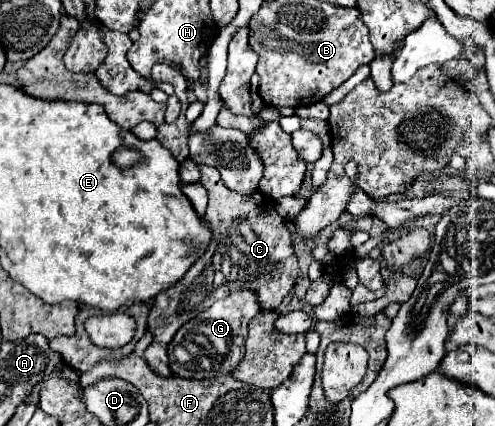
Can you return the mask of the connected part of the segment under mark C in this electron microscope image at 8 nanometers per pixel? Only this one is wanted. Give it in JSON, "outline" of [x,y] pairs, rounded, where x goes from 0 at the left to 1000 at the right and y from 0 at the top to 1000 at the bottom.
{"outline":[[[408,385],[404,408],[404,432],[420,446],[420,488],[412,512],[428,526],[432,554],[420,587],[388,620],[376,648],[352,676],[319,690],[303,714],[299,775],[307,784],[307,803],[339,808],[368,761],[424,723],[436,704],[489,676],[513,681],[533,728],[554,728],[606,648],[606,624],[590,587],[590,554],[578,535],[578,516],[558,498],[554,469],[525,455],[525,488],[513,465],[461,446],[432,390]]]}

